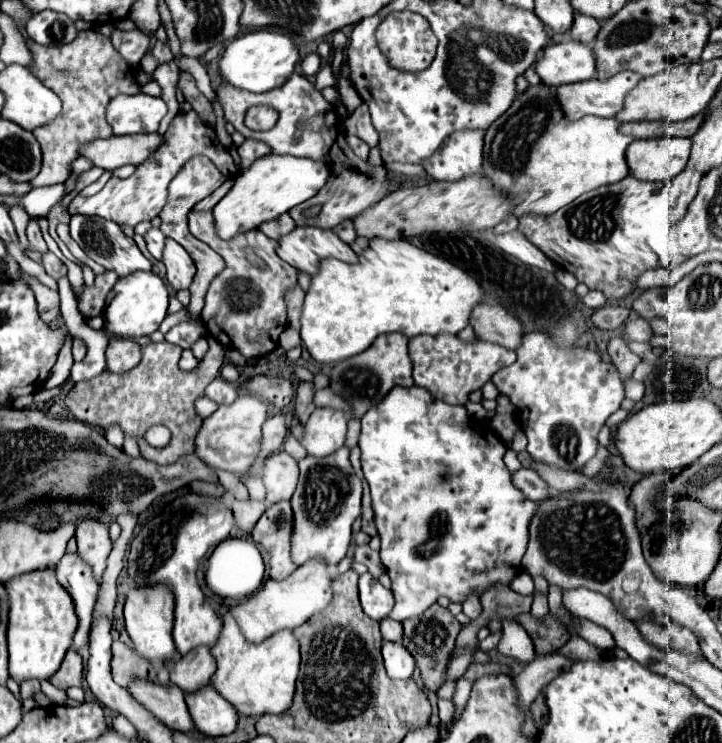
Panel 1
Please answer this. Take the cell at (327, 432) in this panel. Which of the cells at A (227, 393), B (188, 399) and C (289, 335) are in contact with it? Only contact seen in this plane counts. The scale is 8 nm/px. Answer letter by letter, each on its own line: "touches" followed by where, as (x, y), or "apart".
A: apart
B: apart
C: apart

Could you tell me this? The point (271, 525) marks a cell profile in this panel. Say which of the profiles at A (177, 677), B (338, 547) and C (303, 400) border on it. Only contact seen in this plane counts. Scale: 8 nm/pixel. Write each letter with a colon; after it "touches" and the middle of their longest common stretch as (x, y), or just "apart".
A: apart
B: touches (291, 535)
C: apart

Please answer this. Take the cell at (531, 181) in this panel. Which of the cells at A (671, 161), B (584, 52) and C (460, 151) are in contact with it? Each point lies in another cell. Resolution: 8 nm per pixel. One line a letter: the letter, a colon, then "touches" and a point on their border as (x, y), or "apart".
A: touches (626, 159)
B: touches (548, 85)
C: touches (482, 151)

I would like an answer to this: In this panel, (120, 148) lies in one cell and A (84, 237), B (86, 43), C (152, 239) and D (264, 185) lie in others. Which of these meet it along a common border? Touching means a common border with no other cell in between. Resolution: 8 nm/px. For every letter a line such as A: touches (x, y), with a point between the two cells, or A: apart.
A: apart
B: touches (91, 140)
C: apart
D: apart

